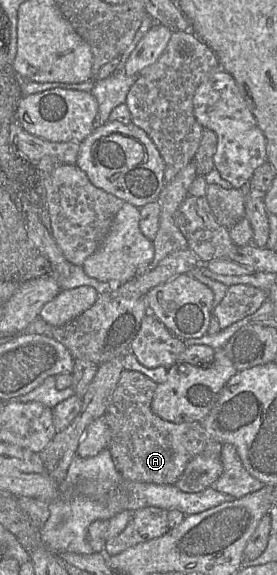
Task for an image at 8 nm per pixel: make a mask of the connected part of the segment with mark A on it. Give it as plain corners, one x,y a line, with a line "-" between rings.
123,371
104,415
110,429
108,450
116,470
125,480
175,485
193,457
220,456
222,444
215,441
198,421
177,424
154,414
151,404
157,386
140,372

